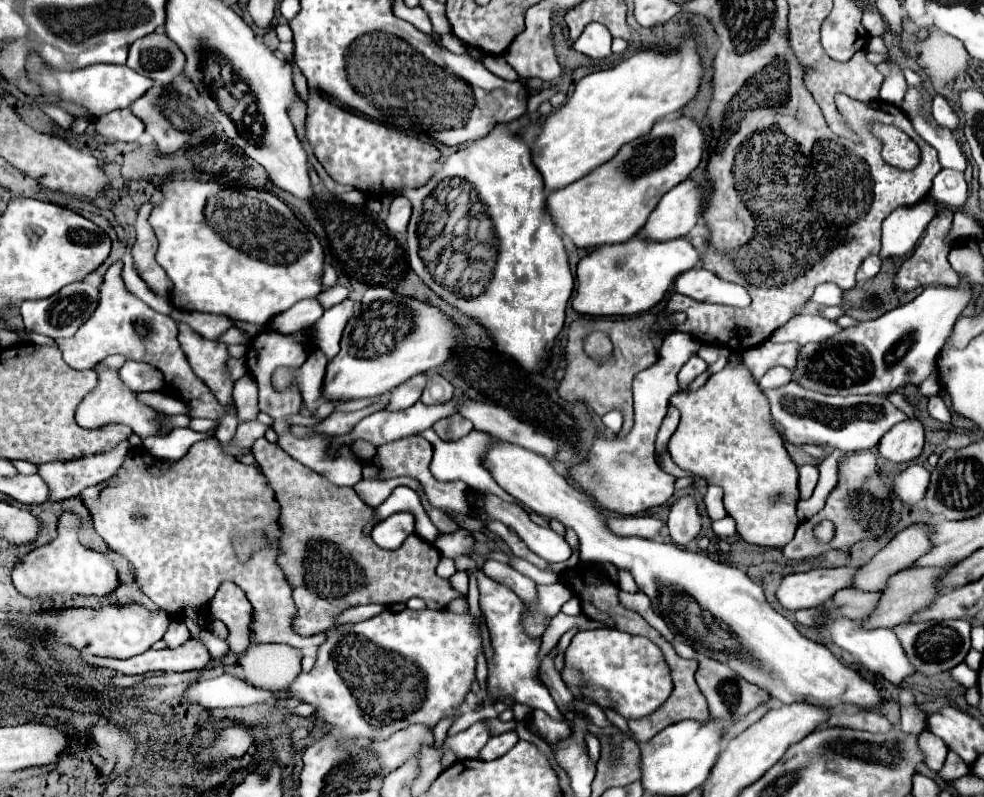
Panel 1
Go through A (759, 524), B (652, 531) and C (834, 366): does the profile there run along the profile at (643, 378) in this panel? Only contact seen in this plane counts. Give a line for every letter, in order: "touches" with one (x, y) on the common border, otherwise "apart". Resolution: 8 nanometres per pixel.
A: touches (671, 395)
B: touches (633, 515)
C: apart

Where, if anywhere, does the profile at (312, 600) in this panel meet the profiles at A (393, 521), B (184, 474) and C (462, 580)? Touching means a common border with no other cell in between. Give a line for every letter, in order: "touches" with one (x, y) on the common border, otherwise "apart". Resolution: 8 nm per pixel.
A: touches (387, 549)
B: touches (278, 554)
C: touches (455, 588)

